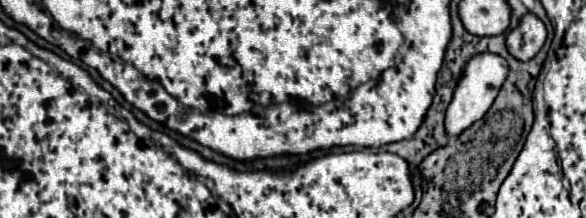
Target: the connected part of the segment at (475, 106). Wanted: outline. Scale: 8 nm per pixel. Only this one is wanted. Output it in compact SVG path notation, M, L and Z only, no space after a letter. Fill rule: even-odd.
M479 53L475 57L471 57L471 61L465 67L465 73L455 89L453 101L447 107L447 115L445 115L445 131L451 139L457 139L465 129L469 129L475 121L479 121L491 107L493 99L497 97L497 89L501 87L501 83L507 77L507 61L499 55L493 53Z

